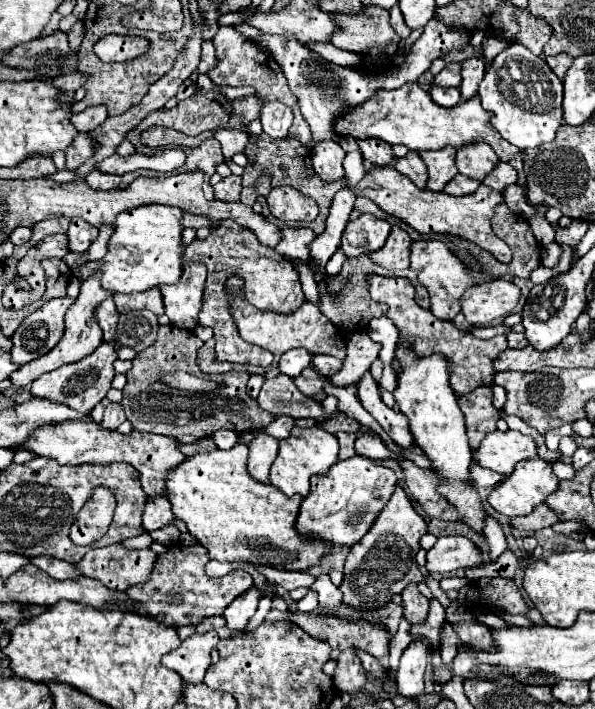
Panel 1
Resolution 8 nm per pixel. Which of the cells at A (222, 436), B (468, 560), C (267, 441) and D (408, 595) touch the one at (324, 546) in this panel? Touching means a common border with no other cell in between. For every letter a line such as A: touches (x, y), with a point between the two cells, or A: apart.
A: touches (229, 448)
B: apart
C: touches (249, 472)
D: apart

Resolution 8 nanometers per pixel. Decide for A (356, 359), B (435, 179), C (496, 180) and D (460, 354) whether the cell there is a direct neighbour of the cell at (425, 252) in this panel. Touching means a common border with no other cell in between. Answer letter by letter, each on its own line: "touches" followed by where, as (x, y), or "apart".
A: apart
B: apart
C: apart
D: touches (439, 317)

